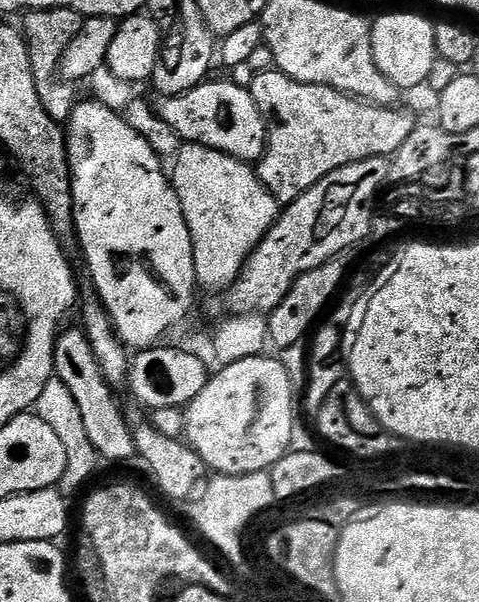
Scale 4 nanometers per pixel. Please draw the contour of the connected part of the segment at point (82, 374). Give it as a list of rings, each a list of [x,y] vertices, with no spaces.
[[[78,326],[70,327],[60,330],[59,338],[55,340],[54,378],[63,382],[72,394],[72,401],[80,410],[86,436],[89,437],[89,442],[96,450],[98,458],[103,461],[112,459],[115,463],[123,463],[126,459],[134,460],[136,458],[135,442],[131,436],[133,429],[129,423],[127,425],[123,411],[115,400],[116,392],[111,384],[105,381],[101,365],[93,353],[93,345],[89,345],[89,337]]]

